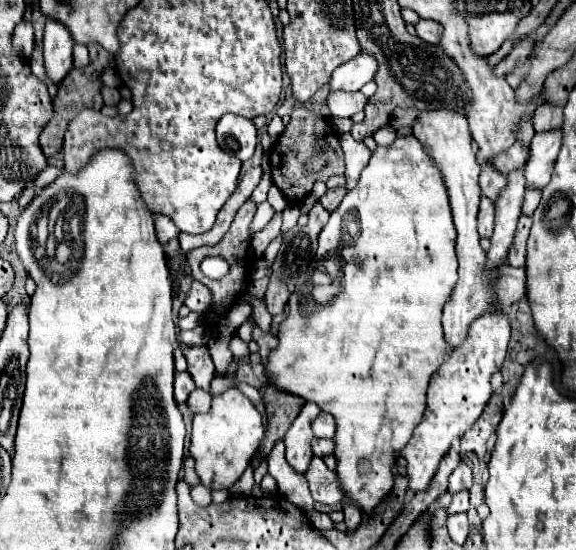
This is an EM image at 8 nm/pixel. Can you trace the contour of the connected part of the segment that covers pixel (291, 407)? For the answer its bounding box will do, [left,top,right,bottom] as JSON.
[252,387,306,469]

